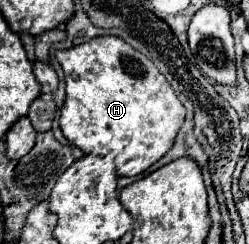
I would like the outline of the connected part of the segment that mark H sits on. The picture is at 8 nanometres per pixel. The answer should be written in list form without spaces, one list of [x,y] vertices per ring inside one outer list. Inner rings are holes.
[[[99,36],[69,50],[57,50],[55,58],[65,72],[67,90],[59,116],[59,126],[71,144],[79,146],[85,154],[113,160],[115,172],[122,170],[124,176],[128,177],[147,170],[171,148],[175,132],[179,132],[181,128],[185,108],[175,96],[171,84],[147,56],[143,56],[117,36]]]

